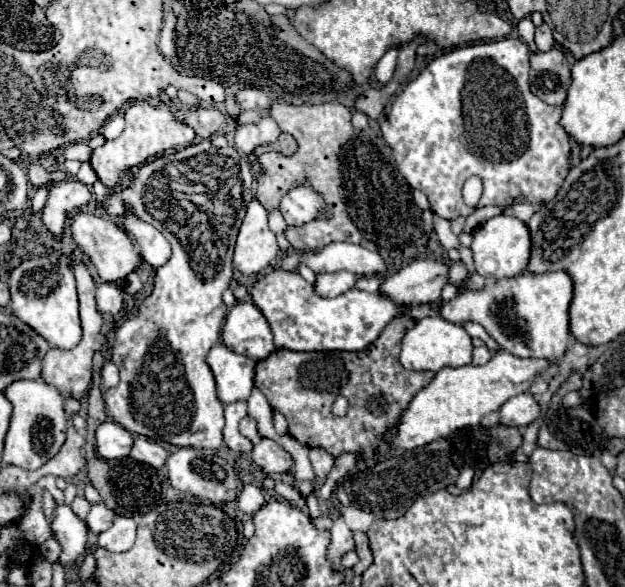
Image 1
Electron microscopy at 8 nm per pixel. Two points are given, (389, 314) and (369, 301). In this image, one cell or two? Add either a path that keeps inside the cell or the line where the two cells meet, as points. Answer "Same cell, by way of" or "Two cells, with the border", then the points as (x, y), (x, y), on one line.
Same cell, by way of (379, 307)

